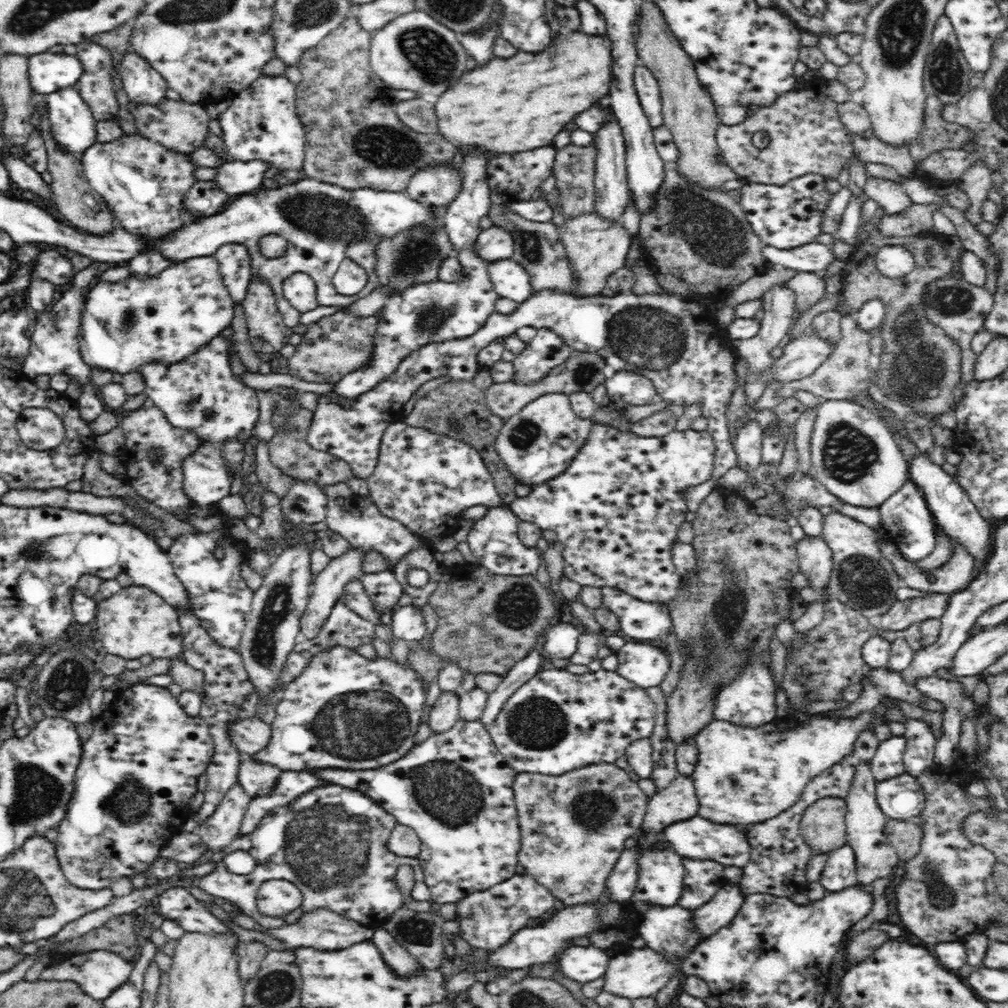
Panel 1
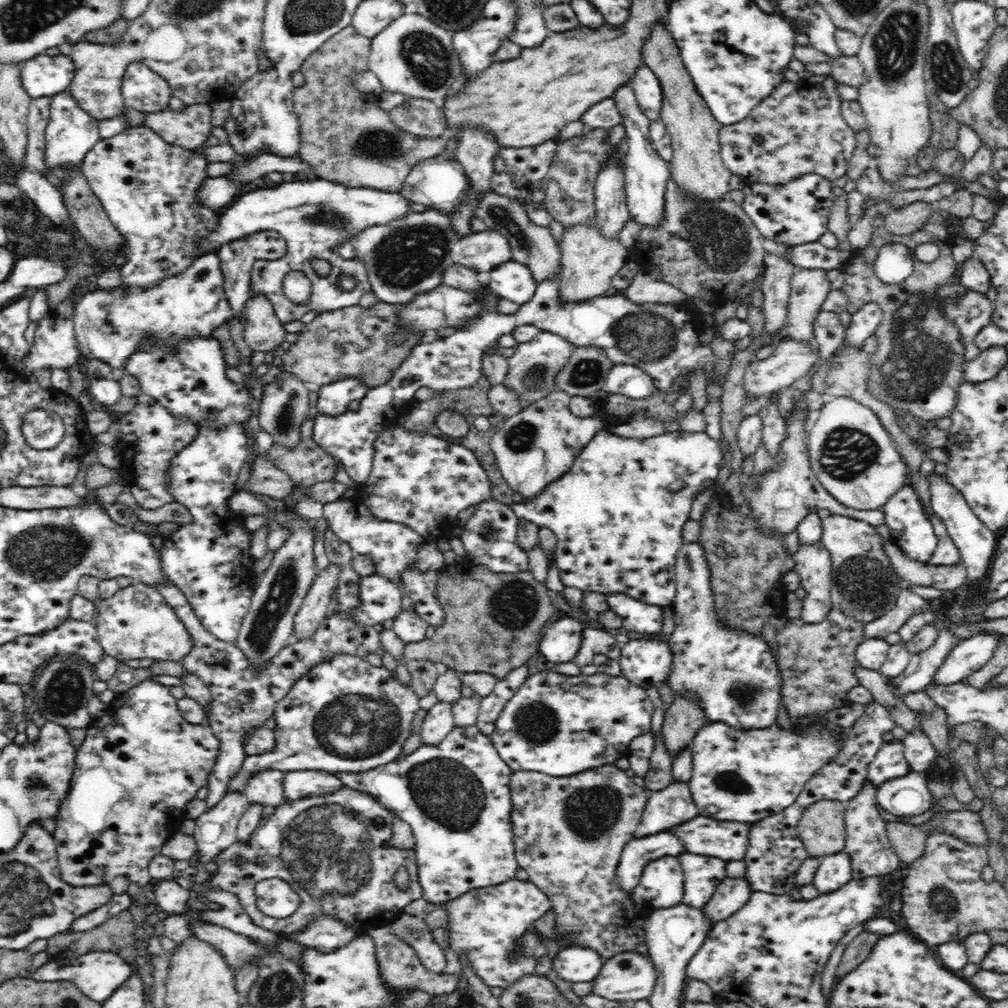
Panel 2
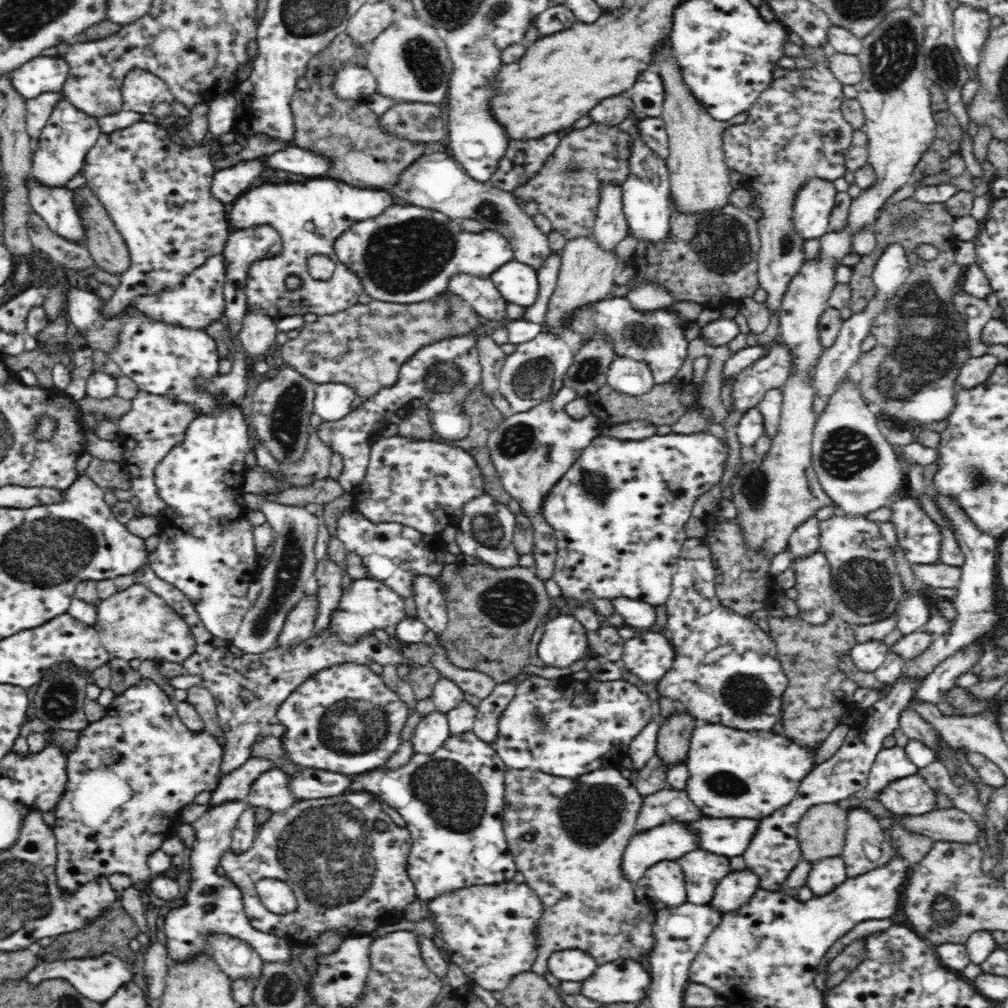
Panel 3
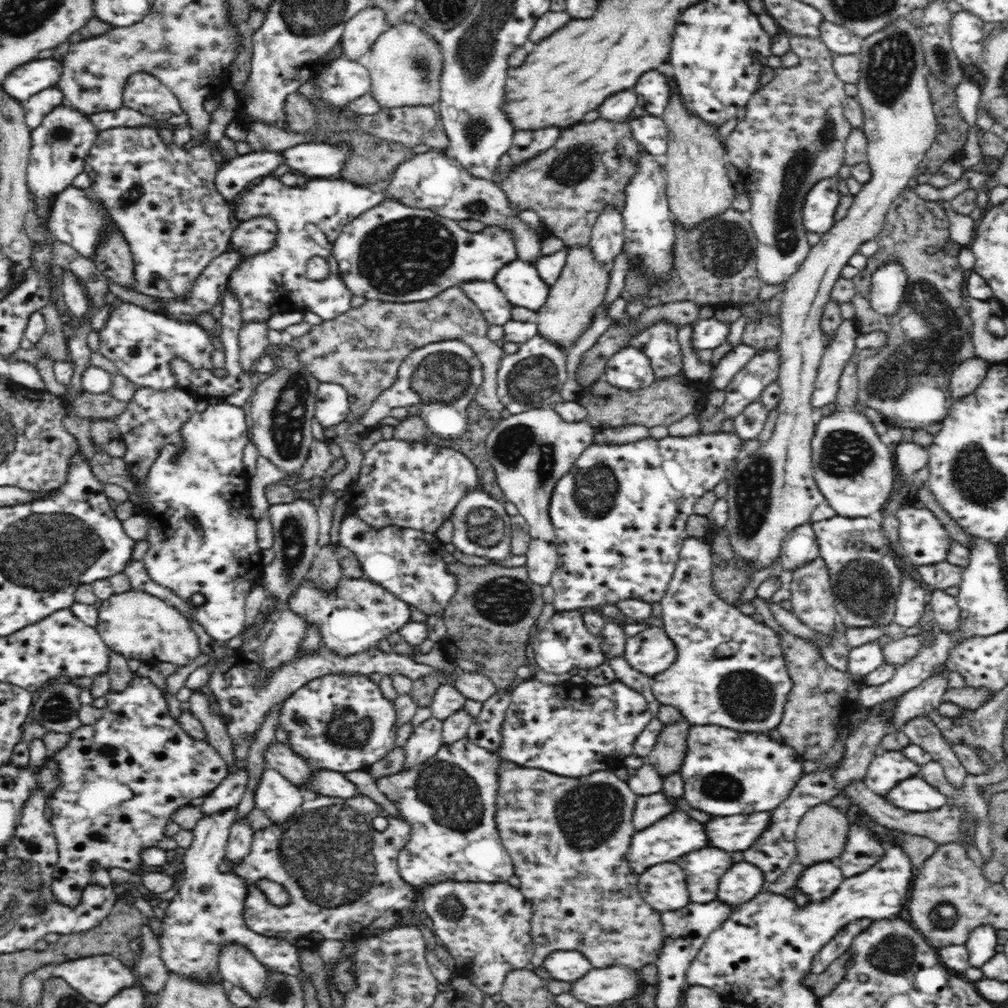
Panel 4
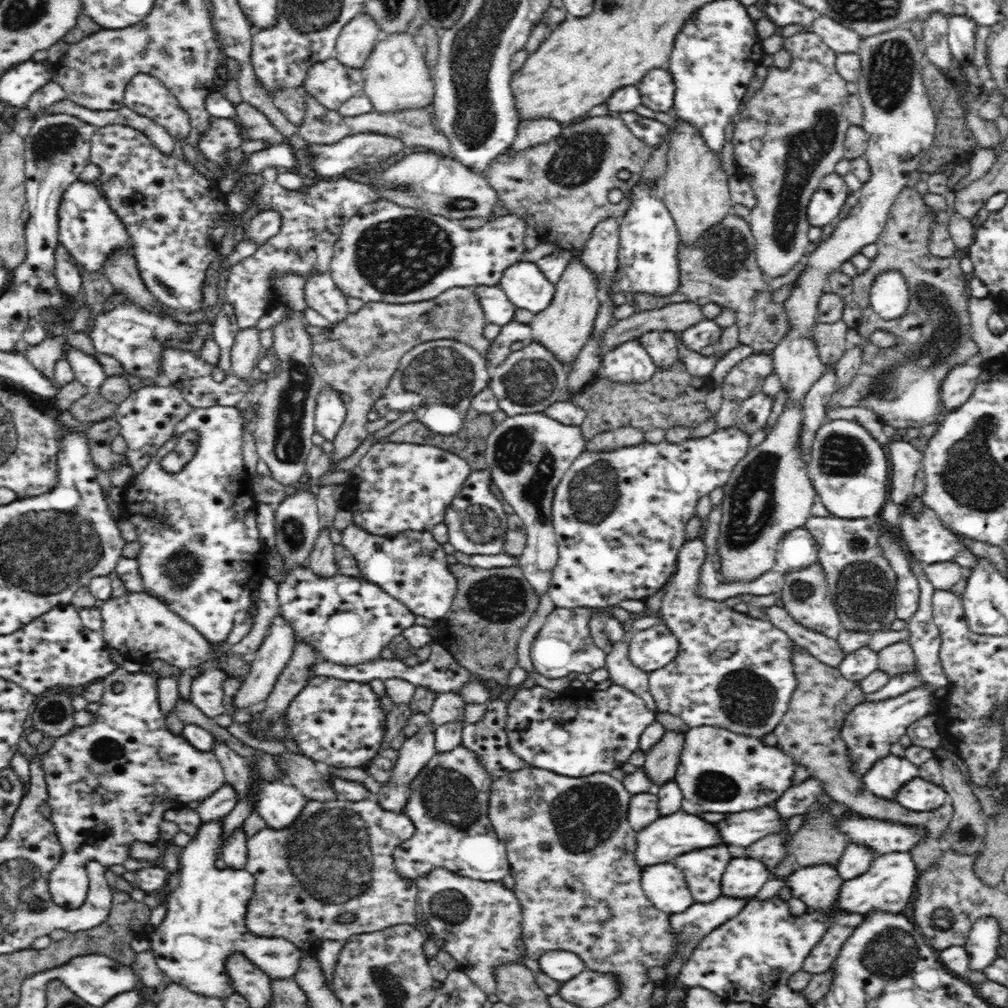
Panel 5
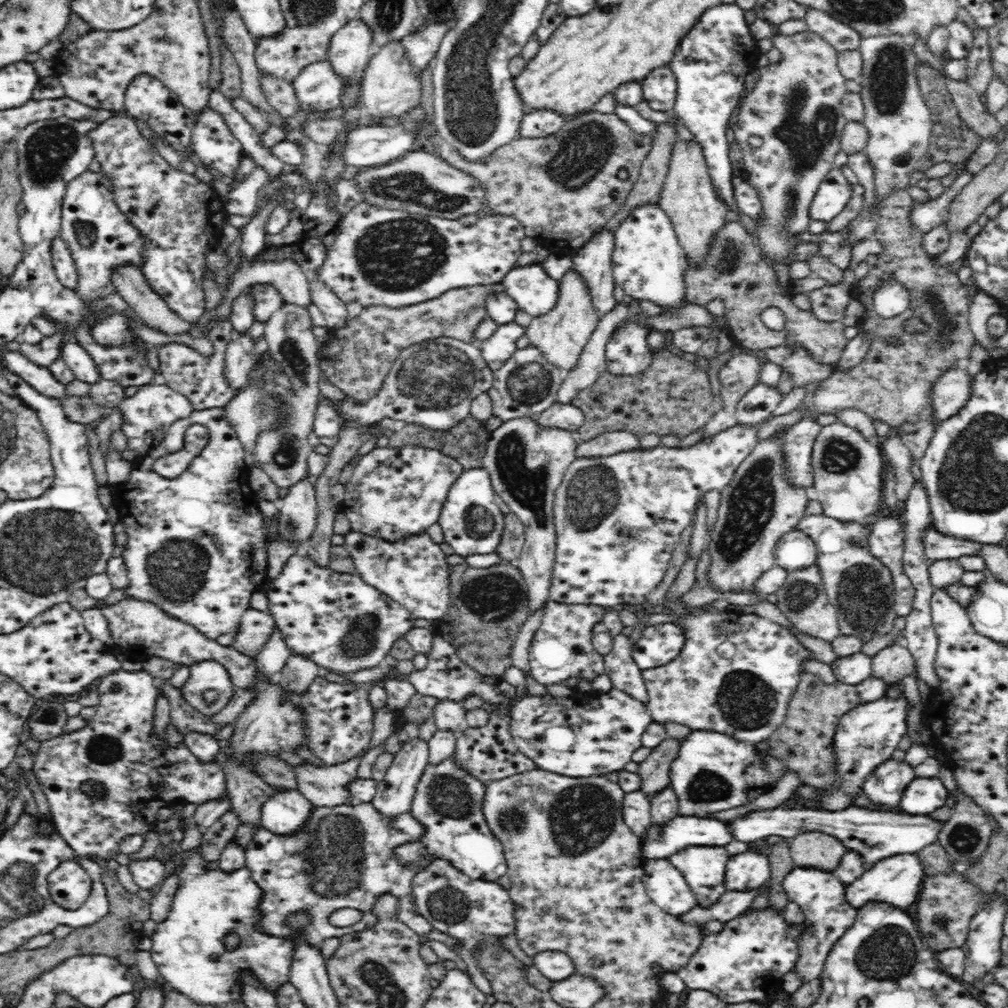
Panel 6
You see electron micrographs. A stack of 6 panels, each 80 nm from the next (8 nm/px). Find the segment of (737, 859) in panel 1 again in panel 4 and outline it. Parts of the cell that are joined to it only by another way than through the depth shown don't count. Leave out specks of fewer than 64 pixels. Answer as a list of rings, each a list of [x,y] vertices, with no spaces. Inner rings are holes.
[[[752,812],[752,814],[738,814],[736,816],[714,817],[711,822],[704,824],[706,835],[710,838],[708,846],[720,848],[728,853],[750,848],[762,836],[764,830],[771,824],[771,812]]]

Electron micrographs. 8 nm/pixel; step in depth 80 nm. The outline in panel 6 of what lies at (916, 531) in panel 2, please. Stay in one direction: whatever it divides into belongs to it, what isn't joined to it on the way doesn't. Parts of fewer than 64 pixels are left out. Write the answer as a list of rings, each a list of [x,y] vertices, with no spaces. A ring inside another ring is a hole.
[[[932,522],[924,528],[922,539],[928,562],[940,559],[956,560],[960,556],[978,556],[983,548],[983,544],[978,542],[940,534],[933,527]]]

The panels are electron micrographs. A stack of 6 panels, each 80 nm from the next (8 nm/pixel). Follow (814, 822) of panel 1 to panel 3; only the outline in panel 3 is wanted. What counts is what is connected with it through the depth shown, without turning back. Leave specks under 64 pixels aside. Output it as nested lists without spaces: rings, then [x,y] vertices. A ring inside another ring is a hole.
[[[821,803],[805,813],[797,827],[803,860],[813,864],[830,856],[841,856],[845,845],[847,812],[836,803]]]

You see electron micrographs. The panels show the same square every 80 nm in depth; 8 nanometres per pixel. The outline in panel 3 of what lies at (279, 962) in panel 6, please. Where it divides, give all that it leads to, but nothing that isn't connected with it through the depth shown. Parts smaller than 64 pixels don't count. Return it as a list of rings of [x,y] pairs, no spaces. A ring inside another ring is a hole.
[[[242,800],[209,808],[198,820],[191,824],[194,827],[195,840],[190,852],[190,886],[184,889],[184,904],[169,909],[164,919],[163,931],[166,934],[168,956],[174,963],[182,960],[194,960],[194,956],[206,952],[208,936],[212,934],[227,934],[232,938],[245,940],[266,962],[290,963],[290,948],[287,941],[273,934],[260,932],[250,924],[243,907],[242,892],[224,876],[218,876],[216,868],[220,866],[220,858],[230,848],[232,831],[236,828],[240,816],[247,810],[249,804]]]

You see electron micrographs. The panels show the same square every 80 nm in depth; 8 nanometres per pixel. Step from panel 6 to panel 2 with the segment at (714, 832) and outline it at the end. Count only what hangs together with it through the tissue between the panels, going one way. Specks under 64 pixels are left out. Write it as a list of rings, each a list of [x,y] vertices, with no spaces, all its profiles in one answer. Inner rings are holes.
[[[670,829],[650,836],[634,837],[625,844],[616,868],[619,886],[625,892],[632,894],[648,862],[662,858],[662,856],[679,857],[684,853],[686,853],[684,843]]]

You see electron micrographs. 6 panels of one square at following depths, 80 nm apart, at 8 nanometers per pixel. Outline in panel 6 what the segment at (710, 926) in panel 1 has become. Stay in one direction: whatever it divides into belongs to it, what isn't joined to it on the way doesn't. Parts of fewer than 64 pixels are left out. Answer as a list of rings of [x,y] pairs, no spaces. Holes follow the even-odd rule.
[[[749,848],[743,853],[732,855],[726,863],[727,891],[761,890],[771,878],[768,857],[756,849]]]

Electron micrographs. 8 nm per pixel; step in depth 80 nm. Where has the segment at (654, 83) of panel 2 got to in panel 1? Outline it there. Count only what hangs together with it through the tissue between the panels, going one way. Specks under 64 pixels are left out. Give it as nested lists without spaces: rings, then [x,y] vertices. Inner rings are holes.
[[[639,64],[634,68],[633,81],[637,97],[650,125],[652,128],[661,127],[663,125],[661,92],[656,77],[648,68]]]

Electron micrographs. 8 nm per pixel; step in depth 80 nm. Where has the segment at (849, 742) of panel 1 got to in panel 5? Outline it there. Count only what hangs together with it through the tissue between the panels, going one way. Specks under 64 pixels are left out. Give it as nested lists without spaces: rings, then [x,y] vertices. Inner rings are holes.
[[[710,726],[690,728],[685,732],[684,743],[680,764],[678,764],[673,780],[678,783],[678,787],[682,791],[681,810],[690,815],[701,816],[704,812],[728,815],[754,811],[756,808],[774,807],[783,793],[792,787],[794,772],[798,768],[798,764],[794,763],[794,758],[774,745],[766,745],[762,738],[740,735],[725,728]]]

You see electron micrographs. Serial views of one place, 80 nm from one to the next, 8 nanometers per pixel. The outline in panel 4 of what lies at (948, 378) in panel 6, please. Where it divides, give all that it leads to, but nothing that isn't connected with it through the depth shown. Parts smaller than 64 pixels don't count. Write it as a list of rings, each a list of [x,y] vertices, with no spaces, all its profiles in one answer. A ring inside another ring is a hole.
[[[977,357],[962,361],[950,375],[949,391],[952,401],[958,401],[972,394],[986,378],[992,362]]]

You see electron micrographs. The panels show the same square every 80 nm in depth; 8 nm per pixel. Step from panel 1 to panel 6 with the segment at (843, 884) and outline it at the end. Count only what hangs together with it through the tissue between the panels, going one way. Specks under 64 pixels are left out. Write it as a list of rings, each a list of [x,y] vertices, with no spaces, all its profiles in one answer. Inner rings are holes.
[[[794,867],[782,882],[789,902],[795,902],[804,915],[803,924],[807,929],[797,940],[798,960],[791,968],[803,982],[810,982],[821,975],[827,954],[832,945],[848,930],[855,921],[857,910],[846,901],[845,886],[834,877],[832,871],[820,868]]]

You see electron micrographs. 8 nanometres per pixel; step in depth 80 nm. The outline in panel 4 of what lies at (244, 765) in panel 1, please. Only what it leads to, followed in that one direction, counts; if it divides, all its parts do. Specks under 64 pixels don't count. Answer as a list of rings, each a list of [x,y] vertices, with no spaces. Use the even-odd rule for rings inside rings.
[[[266,768],[254,795],[255,808],[263,811],[271,823],[280,825],[289,820],[303,804],[304,793],[284,779],[276,770]]]

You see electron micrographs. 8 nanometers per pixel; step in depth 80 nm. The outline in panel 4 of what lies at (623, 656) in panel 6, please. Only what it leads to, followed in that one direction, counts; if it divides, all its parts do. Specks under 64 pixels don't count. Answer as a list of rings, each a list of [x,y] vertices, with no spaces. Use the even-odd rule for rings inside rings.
[[[623,655],[615,656],[614,658],[607,659],[606,662],[612,667],[615,672],[618,682],[623,682],[626,686],[629,686],[632,690],[640,692],[642,696],[648,701],[649,710],[653,713],[658,711],[661,705],[658,699],[654,696],[652,690],[653,678],[636,671],[625,662]]]

